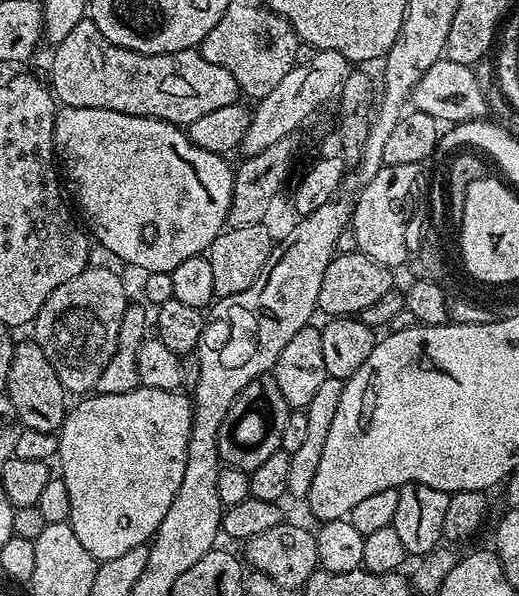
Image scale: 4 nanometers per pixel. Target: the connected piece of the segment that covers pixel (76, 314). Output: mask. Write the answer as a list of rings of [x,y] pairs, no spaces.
[[[89,266],[82,271],[74,280],[66,280],[42,304],[36,321],[31,323],[34,341],[46,352],[46,360],[54,364],[54,372],[58,372],[58,380],[62,380],[65,391],[69,395],[84,396],[95,391],[98,384],[98,376],[102,376],[102,368],[110,364],[110,356],[114,356],[114,348],[118,340],[118,332],[126,325],[124,318],[128,314],[128,290],[124,287],[125,279],[114,272],[106,272],[106,268],[94,268]]]

